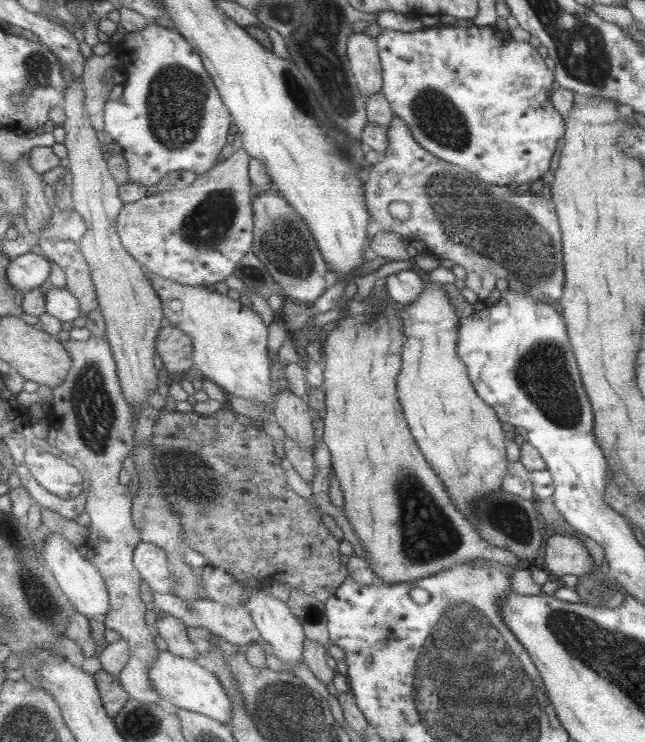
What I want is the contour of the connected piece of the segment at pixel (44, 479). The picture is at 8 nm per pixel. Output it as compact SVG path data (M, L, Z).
M44 444L27 449L26 461L35 479L52 494L72 499L83 493L82 470L71 461L50 454Z

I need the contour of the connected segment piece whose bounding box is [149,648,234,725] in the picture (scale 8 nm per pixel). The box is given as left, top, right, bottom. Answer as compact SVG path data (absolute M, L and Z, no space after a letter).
M167 648L159 652L157 662L149 670L149 677L155 685L155 691L161 693L162 700L170 708L200 712L226 725L233 720L234 702L221 679L197 664L195 659L183 658Z

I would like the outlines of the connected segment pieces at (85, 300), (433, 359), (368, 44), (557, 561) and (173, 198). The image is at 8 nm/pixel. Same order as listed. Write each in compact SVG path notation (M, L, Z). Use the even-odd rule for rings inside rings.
M45 238L41 242L39 248L65 272L65 287L80 300L81 316L87 318L91 310L100 308L100 302L90 263L80 243L61 238Z
M434 281L423 283L419 298L399 310L399 318L403 318L407 340L403 350L403 369L398 377L398 393L407 421L418 442L419 450L430 463L434 474L442 480L451 501L467 521L475 526L475 499L499 490L506 472L507 442L502 423L497 419L494 411L479 398L469 380L466 365L458 356L459 316L442 285Z
M353 33L348 42L348 55L355 80L365 99L382 92L384 70L379 52L378 39L360 33Z
M555 532L545 542L544 569L558 579L564 574L583 576L591 570L593 559L577 537Z
M243 146L215 165L209 173L198 175L196 182L187 188L157 196L149 194L137 202L126 203L117 218L117 230L126 249L142 263L147 272L175 282L205 287L226 282L227 278L235 275L239 263L254 248L254 198L257 190L250 177L251 159L251 154Z

